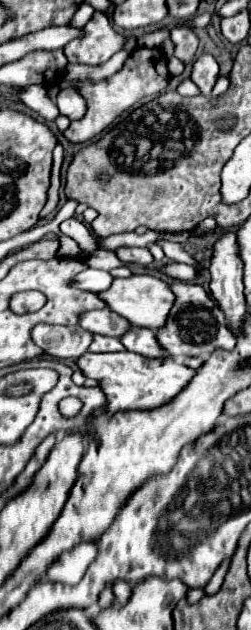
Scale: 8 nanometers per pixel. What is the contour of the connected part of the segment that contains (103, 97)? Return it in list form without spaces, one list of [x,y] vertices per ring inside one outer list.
[[[138,47],[124,61],[122,69],[116,71],[108,79],[102,79],[102,81],[62,81],[60,87],[76,89],[86,99],[86,105],[88,105],[82,119],[70,121],[70,127],[64,131],[64,137],[72,143],[82,143],[82,141],[94,139],[104,127],[108,127],[122,111],[132,107],[136,101],[162,93],[168,87],[168,81],[170,81],[168,61],[166,61],[160,47]]]

